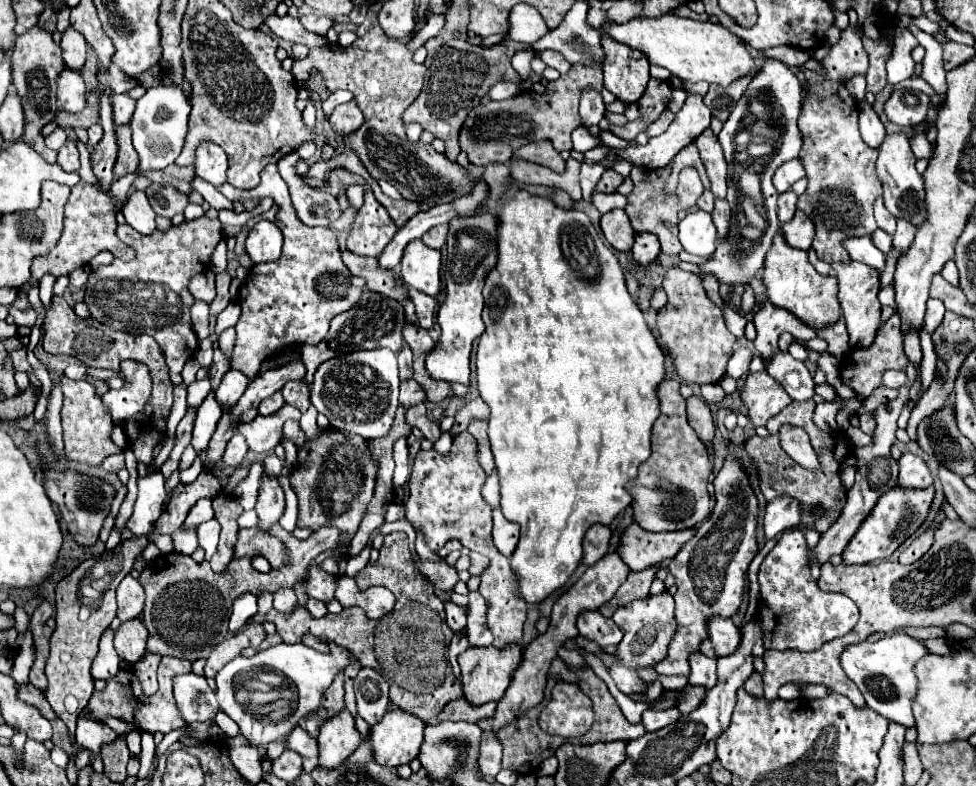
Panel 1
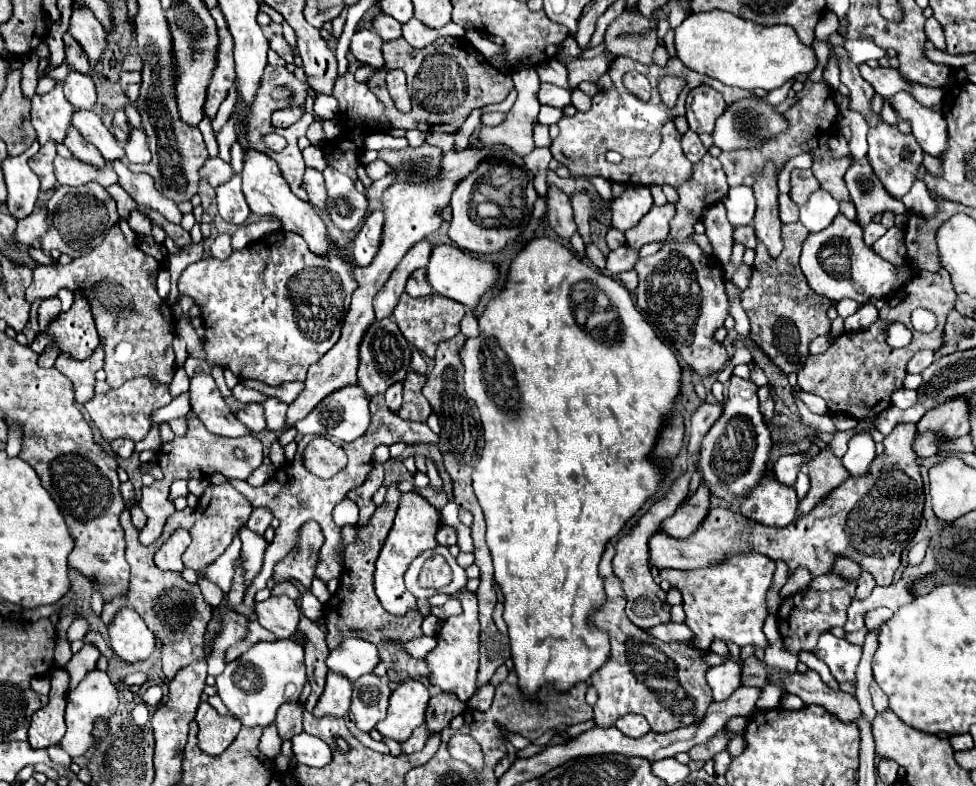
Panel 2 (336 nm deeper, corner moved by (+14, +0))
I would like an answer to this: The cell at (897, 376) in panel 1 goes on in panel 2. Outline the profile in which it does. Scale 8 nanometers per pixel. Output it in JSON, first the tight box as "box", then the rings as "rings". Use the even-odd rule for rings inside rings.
{"box":[908,349,934,373],"rings":[[[922,349],[918,351],[910,361],[908,361],[908,373],[922,373],[926,367],[930,367],[934,361],[934,351],[932,349]]]}

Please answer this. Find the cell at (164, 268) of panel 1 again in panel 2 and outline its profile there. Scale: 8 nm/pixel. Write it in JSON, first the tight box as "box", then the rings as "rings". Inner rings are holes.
{"box":[26,225,176,389],"rings":[[[114,225],[104,243],[92,249],[80,259],[72,259],[68,265],[38,265],[34,269],[34,281],[26,289],[26,301],[56,297],[62,287],[70,291],[84,289],[92,305],[98,335],[104,341],[104,371],[106,383],[114,389],[132,377],[152,377],[160,383],[170,383],[174,375],[174,351],[172,339],[176,337],[172,307],[162,299],[154,285],[148,281],[150,273],[158,273],[160,263],[140,251],[130,247],[124,233]]]}

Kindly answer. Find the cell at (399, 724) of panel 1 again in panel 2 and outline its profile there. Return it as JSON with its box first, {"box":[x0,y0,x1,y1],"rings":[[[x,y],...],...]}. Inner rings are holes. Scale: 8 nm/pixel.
{"box":[376,679,430,741],"rings":[[[408,679],[390,695],[388,715],[376,729],[394,741],[406,741],[412,731],[424,723],[424,713],[430,701],[430,691],[422,681]]]}

